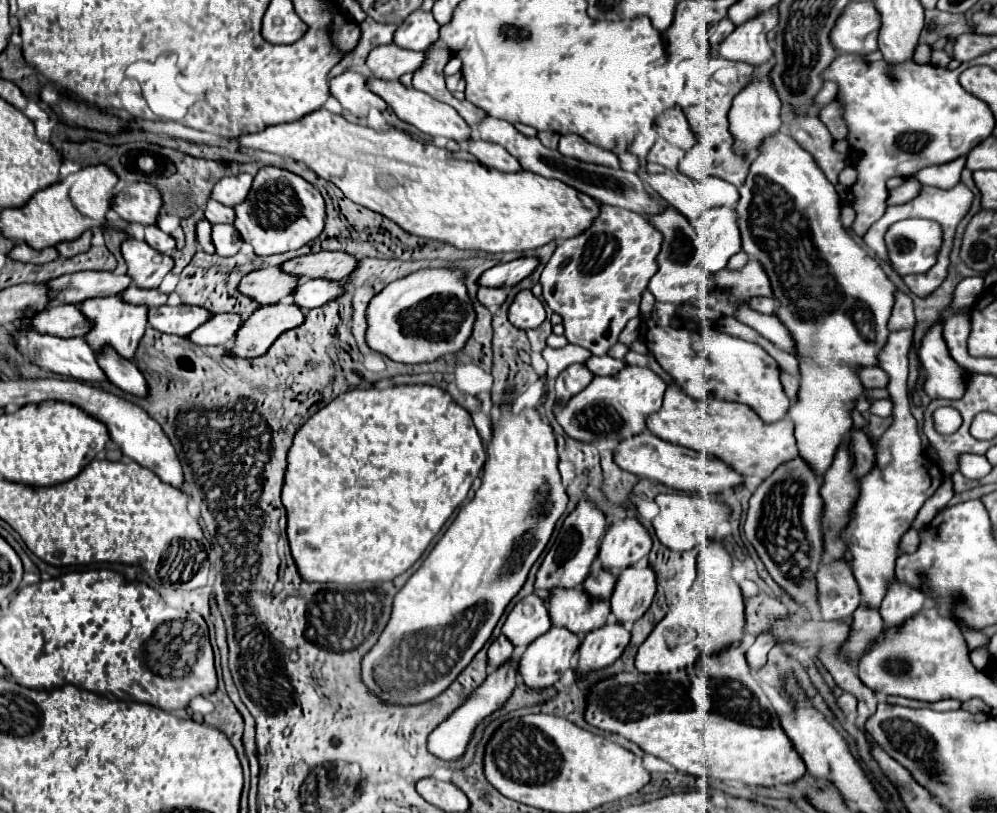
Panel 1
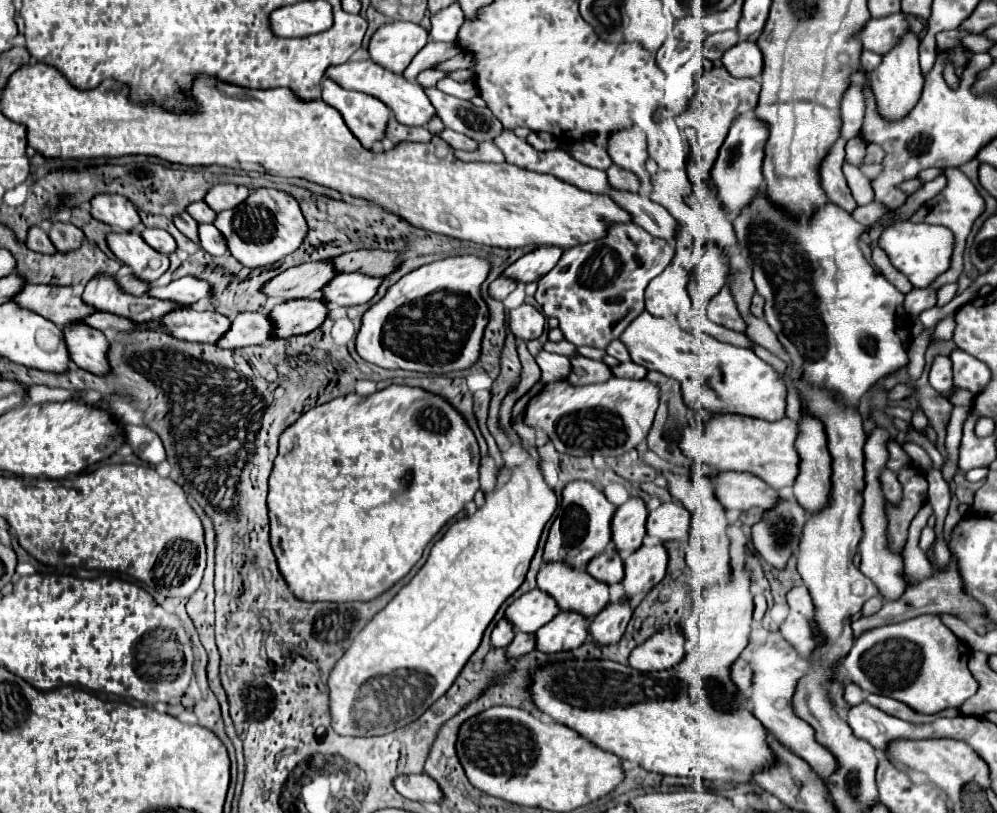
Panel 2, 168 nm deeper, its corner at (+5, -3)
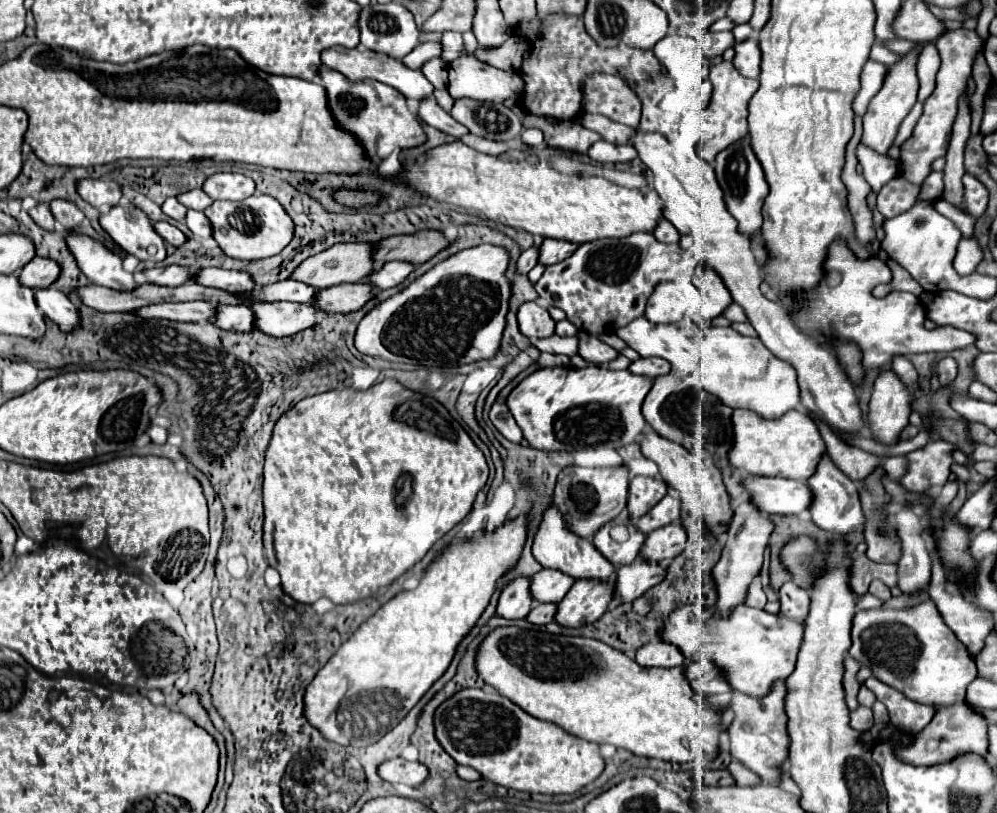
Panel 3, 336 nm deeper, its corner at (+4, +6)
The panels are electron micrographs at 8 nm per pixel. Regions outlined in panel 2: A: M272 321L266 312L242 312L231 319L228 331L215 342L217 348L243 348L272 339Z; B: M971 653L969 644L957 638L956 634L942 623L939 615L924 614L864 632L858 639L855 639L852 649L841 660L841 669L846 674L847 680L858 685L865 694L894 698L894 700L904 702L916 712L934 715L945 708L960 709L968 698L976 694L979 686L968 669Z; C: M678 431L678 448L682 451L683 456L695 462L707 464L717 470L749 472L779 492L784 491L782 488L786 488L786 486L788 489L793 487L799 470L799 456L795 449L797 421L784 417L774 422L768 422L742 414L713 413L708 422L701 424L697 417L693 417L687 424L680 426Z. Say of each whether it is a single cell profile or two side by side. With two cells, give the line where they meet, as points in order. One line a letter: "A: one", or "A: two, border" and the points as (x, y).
A: one
B: one
C: one

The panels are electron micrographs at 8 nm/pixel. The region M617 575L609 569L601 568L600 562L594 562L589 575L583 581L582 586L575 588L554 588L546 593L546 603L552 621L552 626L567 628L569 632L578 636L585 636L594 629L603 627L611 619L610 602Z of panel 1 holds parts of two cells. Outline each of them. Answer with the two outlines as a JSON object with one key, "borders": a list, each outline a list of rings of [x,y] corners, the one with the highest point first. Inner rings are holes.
{"borders":[[[[596,561],[583,581],[582,588],[596,600],[608,600],[613,593],[616,578],[616,574],[610,572],[609,569],[601,568],[600,562]]],[[[582,586],[550,589],[546,603],[552,626],[567,628],[582,638],[611,619],[609,600],[596,600]]]]}

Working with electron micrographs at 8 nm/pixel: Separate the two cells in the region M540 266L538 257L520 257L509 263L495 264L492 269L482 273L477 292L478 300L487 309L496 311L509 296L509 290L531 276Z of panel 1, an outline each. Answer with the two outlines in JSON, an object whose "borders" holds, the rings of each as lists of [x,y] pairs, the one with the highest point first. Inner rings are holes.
{"borders":[[[[520,257],[509,263],[495,264],[492,269],[482,273],[479,283],[484,287],[503,287],[514,289],[518,283],[531,276],[540,266],[538,257]]],[[[480,286],[477,292],[478,300],[483,304],[483,306],[492,311],[496,311],[498,307],[501,307],[508,296],[509,289],[503,287]]]]}

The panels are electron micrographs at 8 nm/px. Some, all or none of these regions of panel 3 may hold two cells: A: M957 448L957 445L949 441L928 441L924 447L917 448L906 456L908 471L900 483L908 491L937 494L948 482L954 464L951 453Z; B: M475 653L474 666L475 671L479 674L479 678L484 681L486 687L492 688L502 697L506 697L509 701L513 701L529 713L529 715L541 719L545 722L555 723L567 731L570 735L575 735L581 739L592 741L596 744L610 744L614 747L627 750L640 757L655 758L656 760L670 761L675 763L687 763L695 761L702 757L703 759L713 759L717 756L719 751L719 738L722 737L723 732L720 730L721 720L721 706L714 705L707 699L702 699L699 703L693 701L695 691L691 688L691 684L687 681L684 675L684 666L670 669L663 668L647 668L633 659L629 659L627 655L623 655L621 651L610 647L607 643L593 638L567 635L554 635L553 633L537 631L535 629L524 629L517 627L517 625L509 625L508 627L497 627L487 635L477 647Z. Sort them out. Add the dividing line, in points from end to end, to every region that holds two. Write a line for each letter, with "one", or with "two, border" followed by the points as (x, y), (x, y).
A: one
B: one

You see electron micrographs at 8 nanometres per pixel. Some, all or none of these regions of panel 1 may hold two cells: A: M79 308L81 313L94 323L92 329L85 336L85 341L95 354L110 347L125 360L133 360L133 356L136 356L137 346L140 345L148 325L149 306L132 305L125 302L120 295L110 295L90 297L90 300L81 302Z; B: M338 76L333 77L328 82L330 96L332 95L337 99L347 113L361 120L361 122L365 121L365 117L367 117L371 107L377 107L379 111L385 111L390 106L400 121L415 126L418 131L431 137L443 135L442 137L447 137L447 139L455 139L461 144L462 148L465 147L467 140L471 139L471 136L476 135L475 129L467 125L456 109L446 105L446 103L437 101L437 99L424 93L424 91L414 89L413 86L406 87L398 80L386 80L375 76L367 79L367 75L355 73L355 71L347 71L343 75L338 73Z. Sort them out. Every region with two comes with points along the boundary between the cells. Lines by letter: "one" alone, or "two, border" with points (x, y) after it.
A: one
B: two, border (367, 79), (365, 81), (367, 86), (388, 105)

